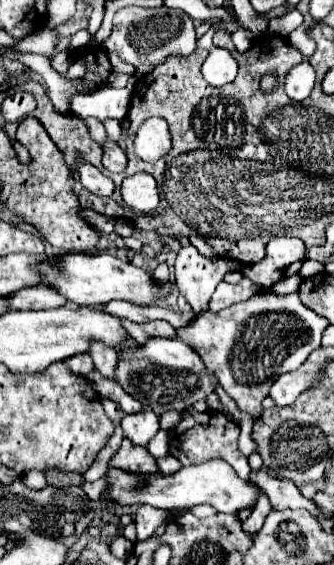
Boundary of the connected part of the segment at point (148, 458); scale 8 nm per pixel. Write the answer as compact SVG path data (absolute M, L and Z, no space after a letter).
M127 438L123 440L117 454L111 458L109 466L125 470L125 472L133 472L133 474L157 474L159 472L157 460L149 454L149 450L135 446Z

